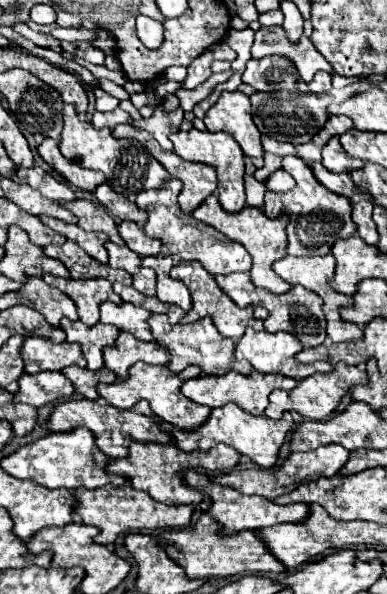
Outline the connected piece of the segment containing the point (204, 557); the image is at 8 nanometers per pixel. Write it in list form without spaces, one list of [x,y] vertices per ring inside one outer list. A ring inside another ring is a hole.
[[[208,513],[200,517],[194,527],[178,531],[162,531],[162,539],[170,541],[166,553],[186,571],[188,577],[228,577],[228,575],[250,575],[250,573],[282,573],[282,565],[268,549],[266,543],[258,537],[256,531],[240,531],[234,535],[220,535],[220,523],[214,521]]]

